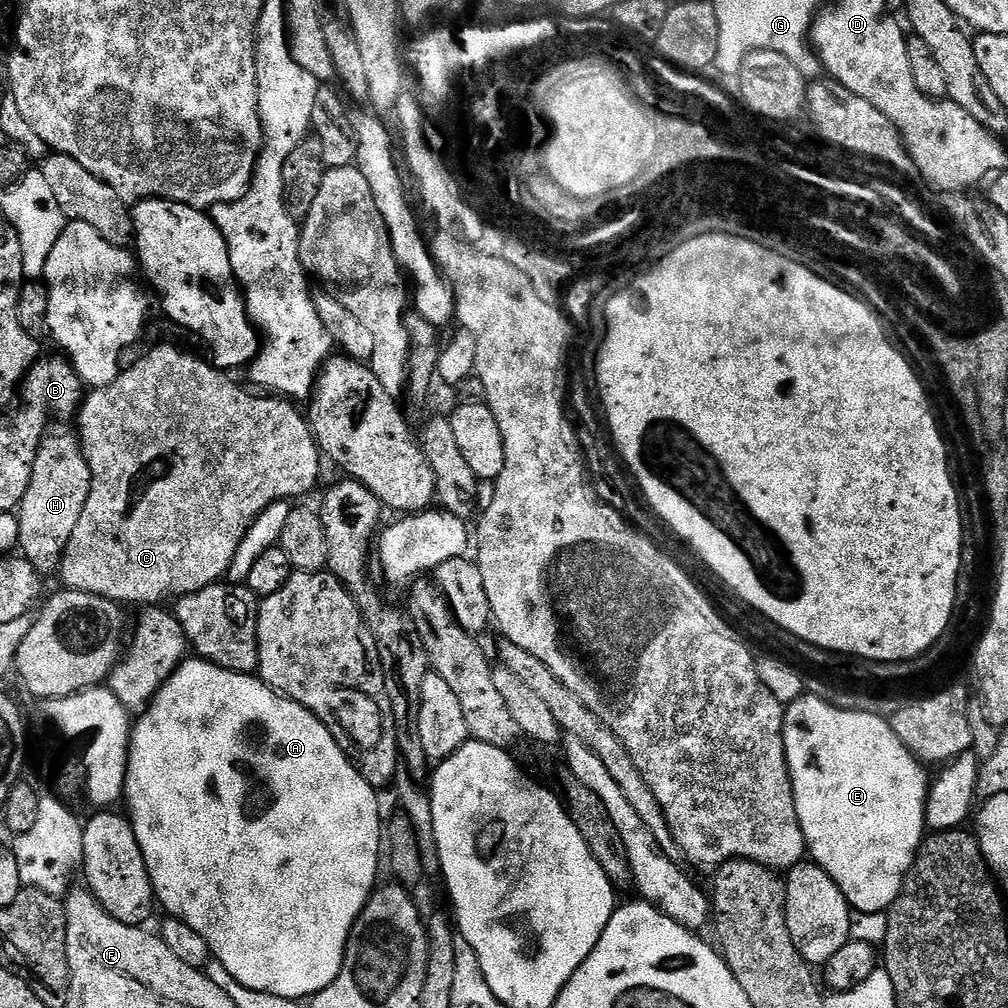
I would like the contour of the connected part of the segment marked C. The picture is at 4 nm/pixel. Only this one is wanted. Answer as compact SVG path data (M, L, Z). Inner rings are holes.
M160 344L152 348L141 360L125 367L114 382L105 388L93 388L83 397L78 409L78 435L84 457L90 466L90 498L82 506L82 518L70 534L70 542L60 562L58 576L64 579L63 587L69 592L98 594L107 600L114 600L121 606L140 604L139 606L156 606L161 602L171 601L186 594L202 590L206 586L223 581L228 575L228 567L250 526L260 517L262 510L280 500L295 501L295 496L304 496L316 488L320 480L320 460L322 453L312 437L312 430L303 411L295 403L284 398L273 398L268 394L251 396L244 388L239 388L231 380L227 371L221 370L207 359L199 360L192 352L183 352L172 344Z

